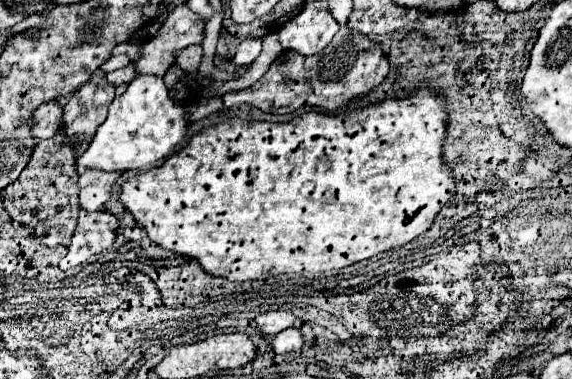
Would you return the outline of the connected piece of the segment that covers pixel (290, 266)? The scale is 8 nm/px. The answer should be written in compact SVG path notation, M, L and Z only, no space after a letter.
M419 86L417 92L413 92L405 100L385 100L375 106L367 106L363 110L355 110L349 114L321 114L321 112L305 112L293 122L277 124L277 122L247 122L247 120L229 120L219 126L205 128L203 132L195 134L179 152L169 156L161 166L151 168L145 174L133 176L121 186L119 202L133 214L139 226L149 234L153 242L157 242L161 248L185 254L195 258L207 274L223 276L227 280L259 280L265 276L277 276L277 274L323 274L327 270L345 268L349 264L355 264L359 260L371 258L383 250L403 246L411 242L413 238L421 236L425 230L431 228L437 212L441 206L451 198L453 194L453 174L449 166L445 166L445 160L441 158L441 144L445 140L445 126L447 126L447 112L445 102L441 96L435 96L435 92L429 86Z

